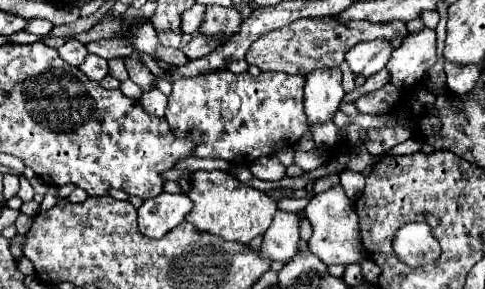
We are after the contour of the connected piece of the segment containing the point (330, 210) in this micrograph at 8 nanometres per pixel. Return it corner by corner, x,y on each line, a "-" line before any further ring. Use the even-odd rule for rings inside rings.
335,184
329,190
315,194
303,212
313,226
313,236
309,238
309,250
317,258
325,260
325,264
353,264
367,258
367,252
359,236
359,218
355,214
353,200
347,198
341,184

